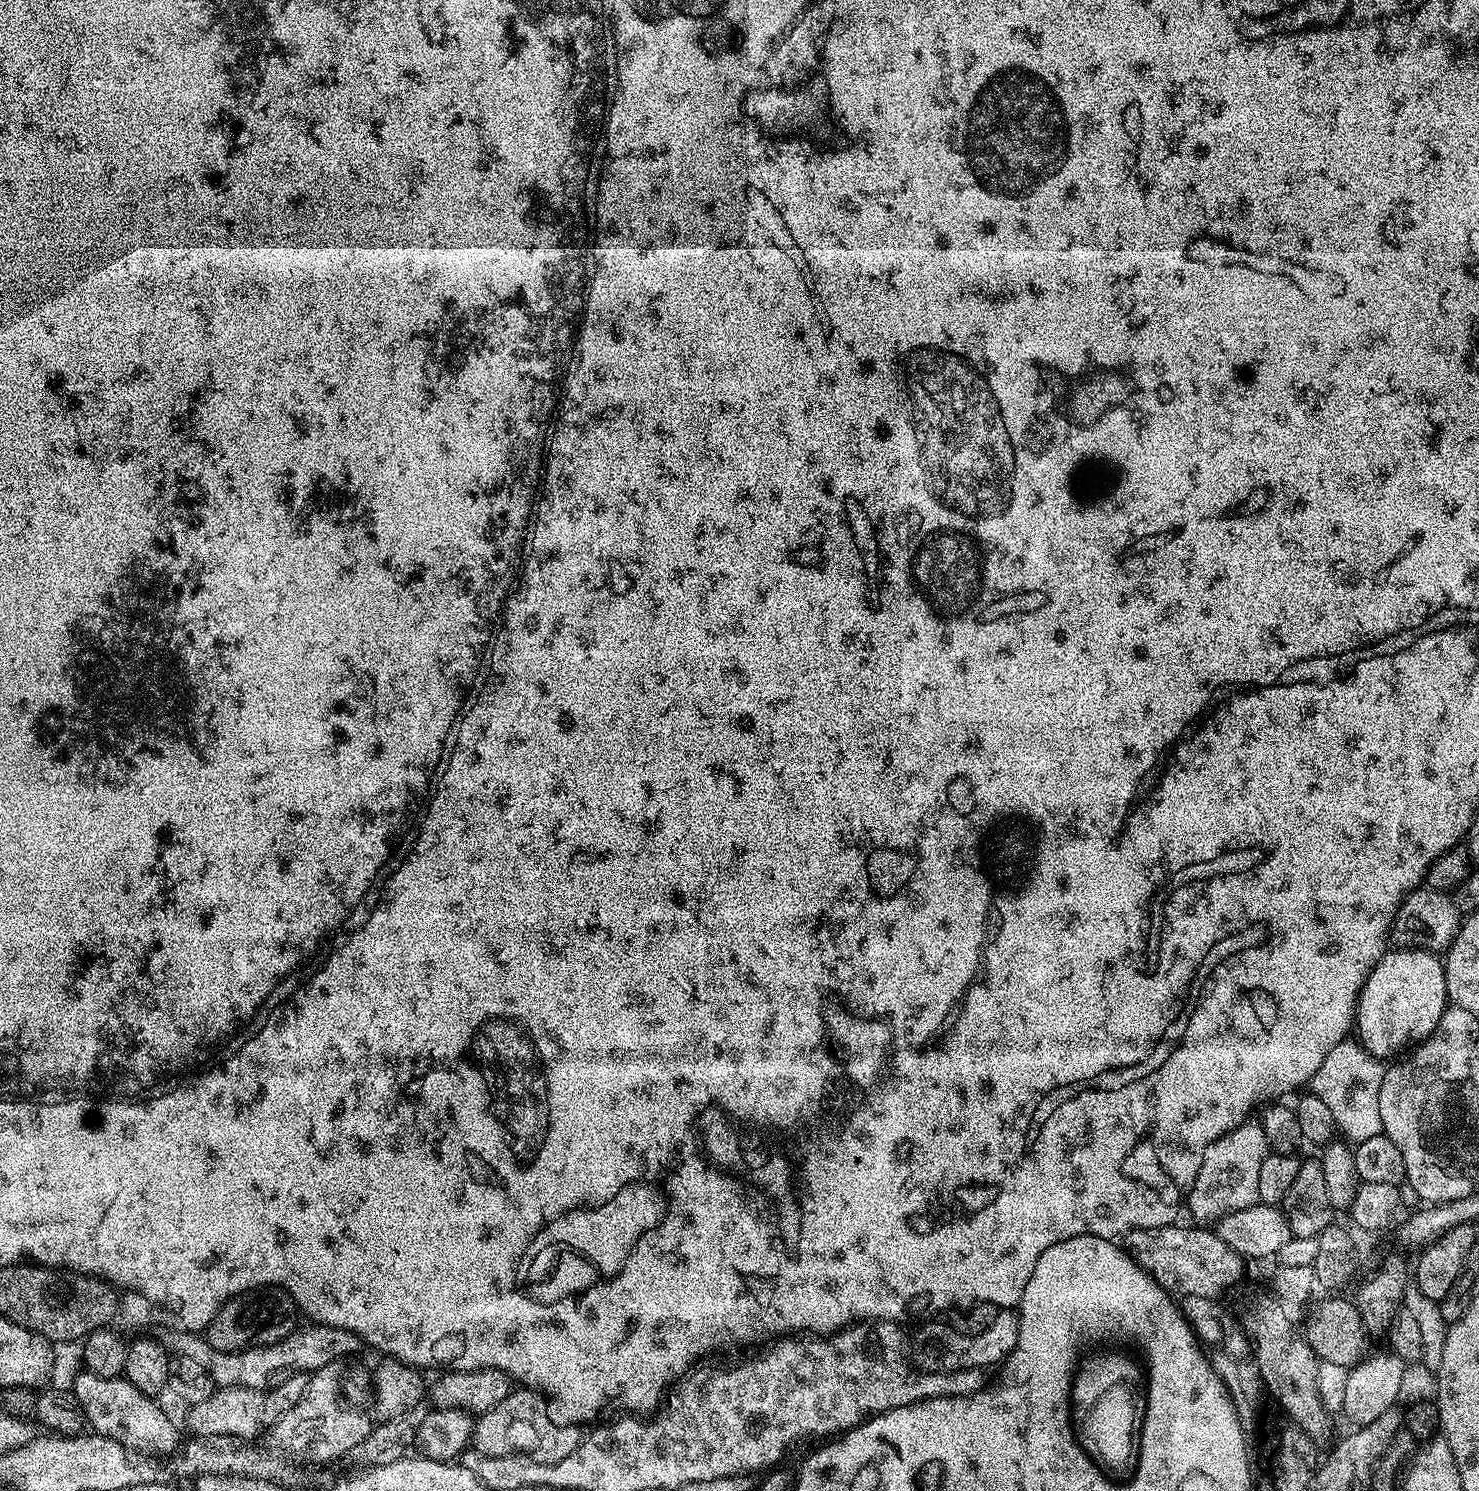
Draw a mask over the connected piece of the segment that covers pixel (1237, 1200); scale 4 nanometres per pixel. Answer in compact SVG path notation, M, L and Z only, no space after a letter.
M1245 1122L1220 1136L1206 1150L1206 1158L1202 1158L1202 1170L1198 1170L1198 1178L1194 1178L1194 1186L1186 1197L1186 1212L1193 1216L1193 1221L1220 1221L1226 1214L1234 1214L1238 1210L1246 1210L1258 1201L1258 1169L1268 1157L1270 1149L1266 1142L1266 1134L1262 1134L1262 1126L1258 1122Z

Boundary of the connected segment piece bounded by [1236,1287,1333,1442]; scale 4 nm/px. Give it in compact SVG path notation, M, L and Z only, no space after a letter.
M1241 1287L1236 1296L1236 1308L1244 1312L1238 1324L1254 1345L1254 1367L1260 1373L1263 1387L1280 1403L1295 1427L1308 1437L1323 1442L1332 1432L1333 1417L1322 1406L1318 1394L1318 1366L1321 1360L1314 1354L1303 1335L1292 1325L1289 1309L1276 1299L1271 1291L1259 1292L1256 1288Z

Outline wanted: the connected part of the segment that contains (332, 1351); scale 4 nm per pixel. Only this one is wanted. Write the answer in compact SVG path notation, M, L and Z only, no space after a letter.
M315 1322L298 1326L282 1342L274 1342L274 1346L262 1346L245 1352L223 1352L214 1350L203 1335L195 1332L176 1330L172 1336L170 1348L177 1356L191 1358L201 1364L210 1374L216 1388L258 1388L267 1390L286 1382L286 1378L294 1378L294 1374L309 1374L322 1370L322 1366L330 1366L335 1360L347 1361L348 1356L362 1348L362 1341L350 1330L338 1330L338 1326L326 1326Z

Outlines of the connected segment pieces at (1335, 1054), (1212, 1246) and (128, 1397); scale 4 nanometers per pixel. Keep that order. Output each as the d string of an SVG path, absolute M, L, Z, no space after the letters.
M1349 1038L1338 1042L1312 1075L1311 1095L1326 1102L1330 1114L1334 1114L1339 1135L1353 1145L1366 1142L1366 1138L1374 1138L1384 1131L1382 1114L1378 1114L1378 1090L1382 1090L1384 1069L1381 1061L1369 1055L1355 1039Z
M1169 1226L1167 1228L1134 1228L1130 1232L1123 1233L1122 1244L1129 1256L1135 1260L1141 1272L1148 1272L1158 1283L1173 1297L1181 1298L1188 1295L1202 1295L1219 1297L1219 1292L1227 1290L1231 1284L1241 1283L1240 1275L1244 1272L1245 1261L1234 1250L1230 1250L1215 1231L1204 1226L1192 1226L1196 1228L1180 1228L1181 1226Z
M80 1370L70 1383L70 1390L82 1406L87 1427L97 1436L105 1436L114 1442L122 1442L122 1446L127 1448L153 1454L171 1454L181 1443L182 1435L176 1429L175 1422L156 1405L157 1401L142 1394L138 1386L126 1379L119 1376L98 1378L98 1374Z

